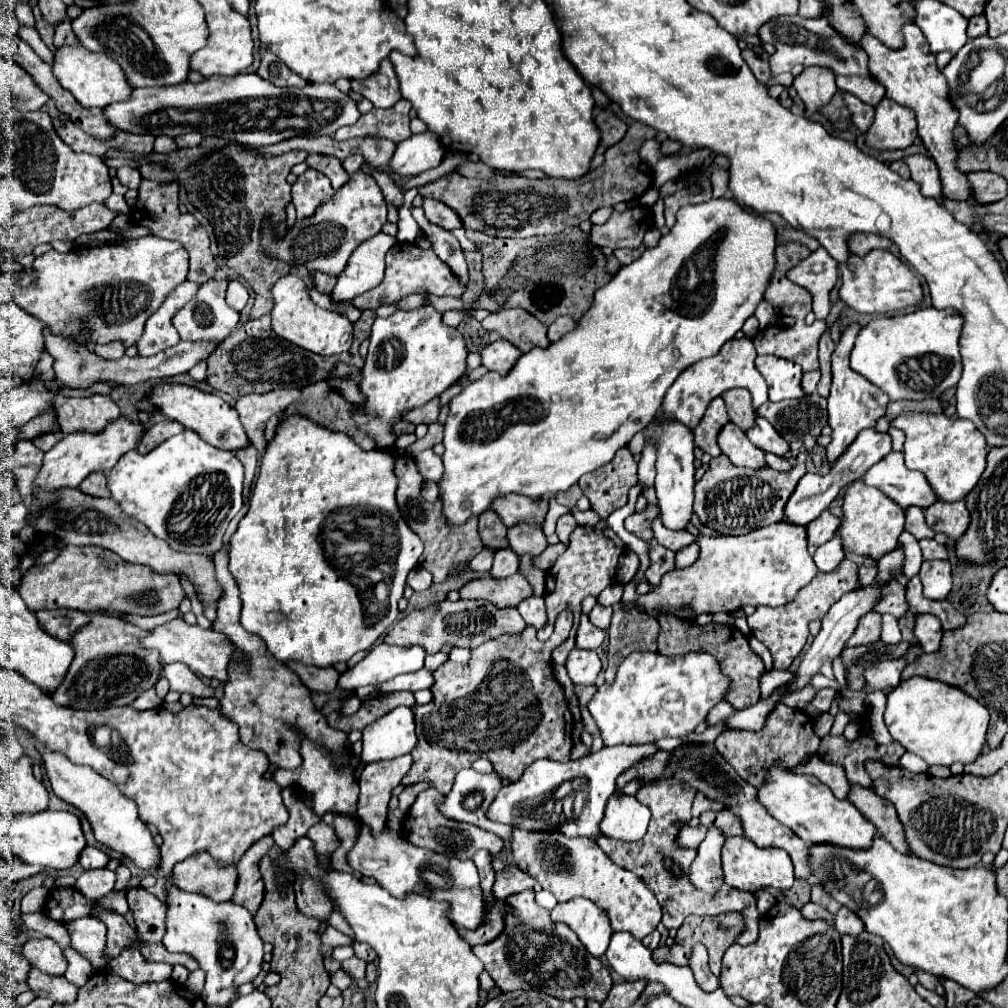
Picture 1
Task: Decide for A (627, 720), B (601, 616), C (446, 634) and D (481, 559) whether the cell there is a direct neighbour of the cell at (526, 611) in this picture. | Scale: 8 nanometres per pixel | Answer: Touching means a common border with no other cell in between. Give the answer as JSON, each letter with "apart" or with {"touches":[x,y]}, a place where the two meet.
{"A":"apart","B":"apart","C":{"touches":[522,617]},"D":"apart"}

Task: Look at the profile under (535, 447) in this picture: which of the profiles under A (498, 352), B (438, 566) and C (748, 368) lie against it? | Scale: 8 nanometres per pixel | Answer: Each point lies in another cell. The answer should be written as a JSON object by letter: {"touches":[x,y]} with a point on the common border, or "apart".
{"A":{"touches":[508,371]},"B":{"touches":[447,519]},"C":{"touches":[686,369]}}

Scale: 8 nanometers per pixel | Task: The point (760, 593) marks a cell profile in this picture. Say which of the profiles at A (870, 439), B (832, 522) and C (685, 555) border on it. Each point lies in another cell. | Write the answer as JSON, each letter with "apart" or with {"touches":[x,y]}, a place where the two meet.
{"A":{"touches":[793,525]},"B":{"touches":[807,541]},"C":{"touches":[695,560]}}

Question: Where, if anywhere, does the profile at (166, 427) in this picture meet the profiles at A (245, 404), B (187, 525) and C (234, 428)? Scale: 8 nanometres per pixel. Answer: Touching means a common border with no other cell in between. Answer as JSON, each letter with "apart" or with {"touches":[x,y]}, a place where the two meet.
{"A":"apart","B":{"touches":[159,444]},"C":{"touches":[179,422]}}

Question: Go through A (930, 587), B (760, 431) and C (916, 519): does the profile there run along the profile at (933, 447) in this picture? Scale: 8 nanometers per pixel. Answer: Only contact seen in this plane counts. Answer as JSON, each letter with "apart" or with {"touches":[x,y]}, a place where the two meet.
{"A":"apart","B":"apart","C":"apart"}

